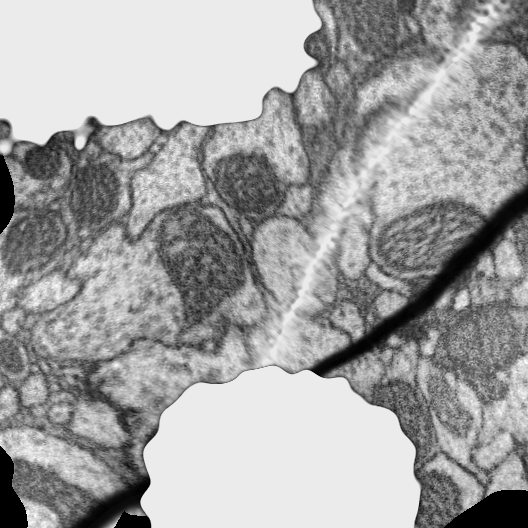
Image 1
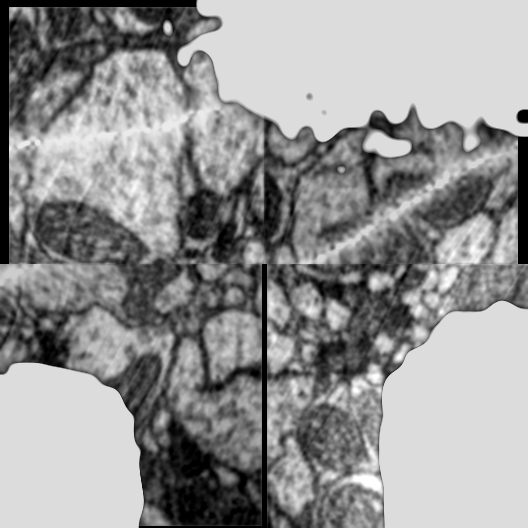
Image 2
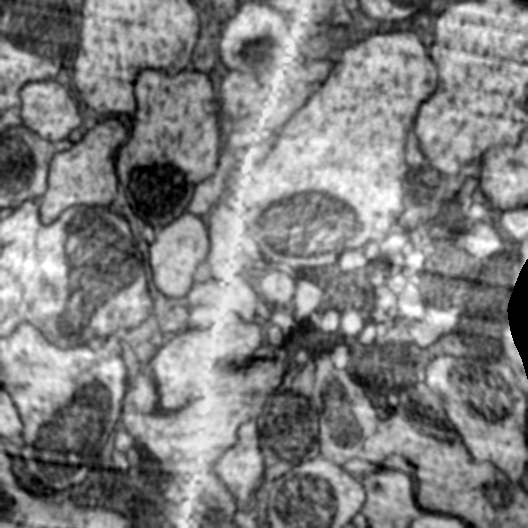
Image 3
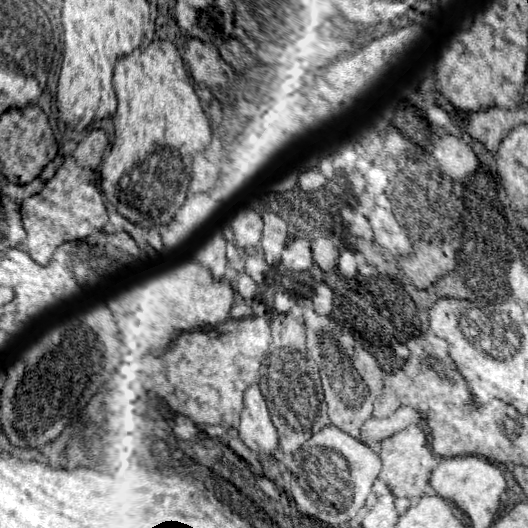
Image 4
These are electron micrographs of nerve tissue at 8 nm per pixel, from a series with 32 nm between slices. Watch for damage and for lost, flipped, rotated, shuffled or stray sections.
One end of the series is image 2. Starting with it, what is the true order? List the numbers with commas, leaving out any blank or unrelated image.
2, 3, 4, 1

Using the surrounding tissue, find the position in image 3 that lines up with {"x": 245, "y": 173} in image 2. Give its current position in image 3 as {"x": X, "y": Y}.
{"x": 473, "y": 151}

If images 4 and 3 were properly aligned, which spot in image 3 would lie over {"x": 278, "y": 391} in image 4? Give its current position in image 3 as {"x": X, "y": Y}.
{"x": 274, "y": 427}

